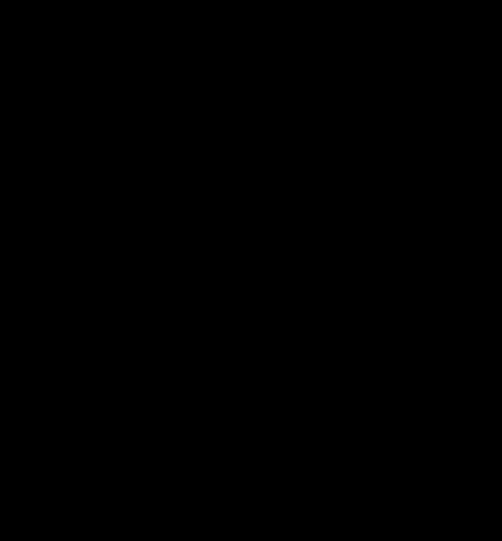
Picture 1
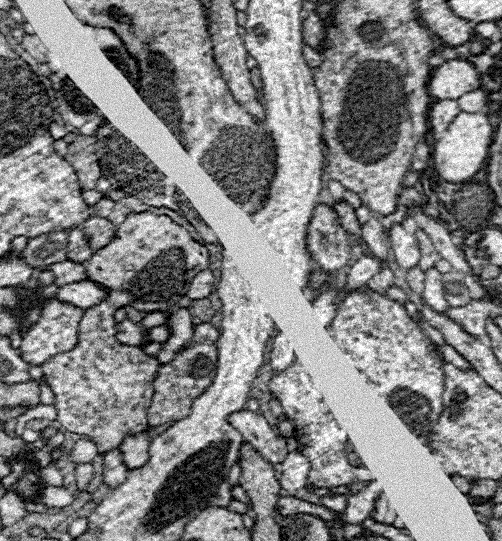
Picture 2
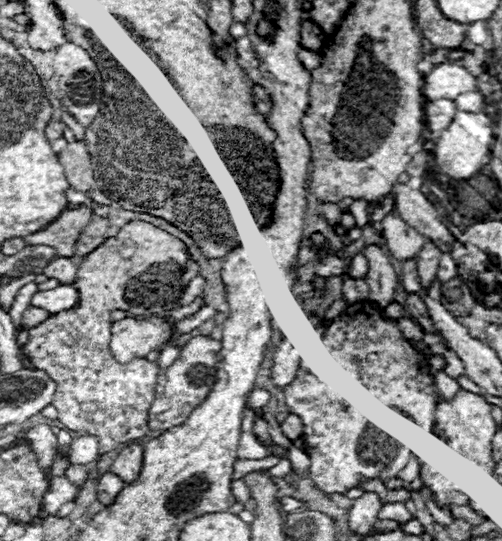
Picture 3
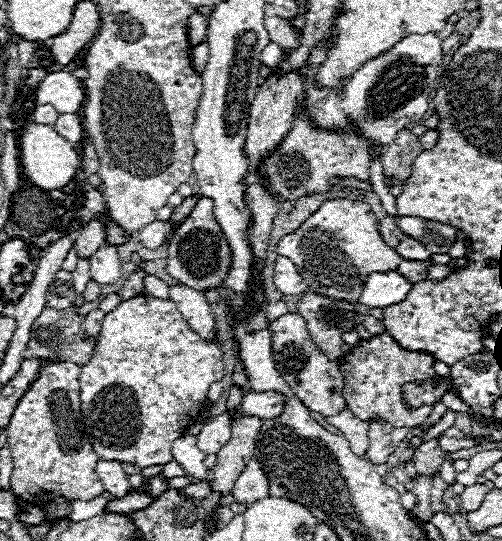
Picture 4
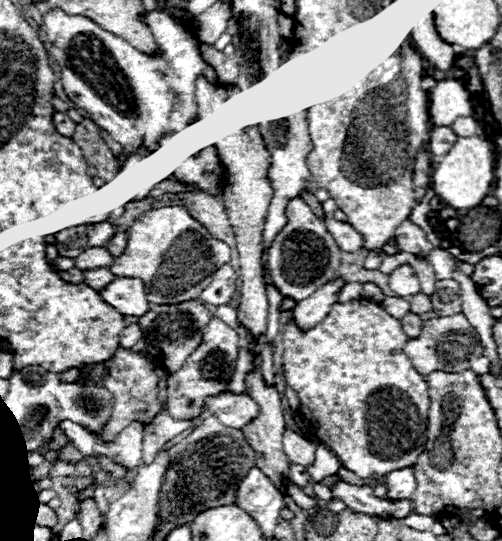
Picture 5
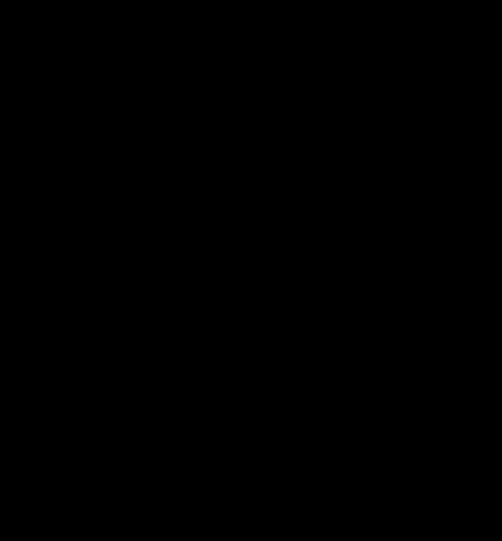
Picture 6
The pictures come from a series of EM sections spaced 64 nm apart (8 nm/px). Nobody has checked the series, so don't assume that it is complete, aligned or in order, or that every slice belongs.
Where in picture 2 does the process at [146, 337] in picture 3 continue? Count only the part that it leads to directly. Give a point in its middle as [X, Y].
[130, 333]

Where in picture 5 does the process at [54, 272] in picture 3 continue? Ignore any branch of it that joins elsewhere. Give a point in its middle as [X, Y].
[98, 279]

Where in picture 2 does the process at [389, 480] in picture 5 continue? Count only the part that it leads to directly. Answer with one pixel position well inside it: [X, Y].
[360, 506]

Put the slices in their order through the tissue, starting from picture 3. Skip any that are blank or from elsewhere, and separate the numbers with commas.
3, 2, 4, 5

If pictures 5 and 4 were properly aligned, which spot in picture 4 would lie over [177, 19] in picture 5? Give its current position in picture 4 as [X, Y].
[319, 28]

